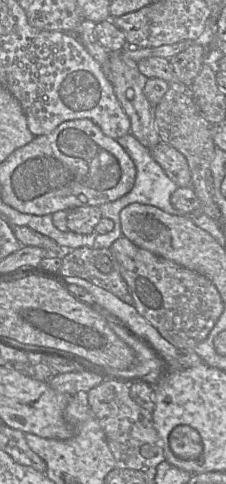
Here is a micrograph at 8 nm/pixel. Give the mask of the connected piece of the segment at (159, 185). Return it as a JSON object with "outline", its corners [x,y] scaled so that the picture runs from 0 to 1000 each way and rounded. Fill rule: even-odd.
{"outline":[[[580,273],[513,289],[593,333],[606,351],[602,372],[588,388],[562,401],[509,415],[434,426],[451,446],[482,450],[504,459],[504,471],[473,483],[429,483],[416,498],[416,512],[487,512],[522,492],[544,488],[531,459],[531,438],[580,419],[673,424],[752,442],[801,442],[757,419],[757,405],[783,393],[788,384],[743,366],[726,349],[673,324],[664,308],[633,302]]]}

